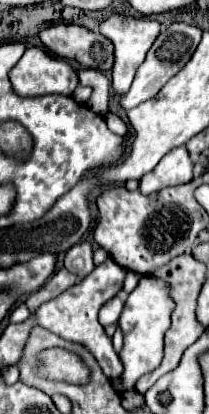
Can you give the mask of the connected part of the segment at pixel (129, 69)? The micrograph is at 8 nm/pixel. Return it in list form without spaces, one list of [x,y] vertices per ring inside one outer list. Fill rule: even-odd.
[[[109,16],[107,20],[101,22],[99,32],[109,38],[115,46],[115,64],[113,64],[113,76],[111,76],[111,84],[113,90],[117,94],[125,94],[133,82],[135,70],[139,68],[139,64],[145,60],[147,50],[151,48],[151,44],[155,42],[155,38],[159,36],[159,22],[153,18],[131,18],[131,16]]]

